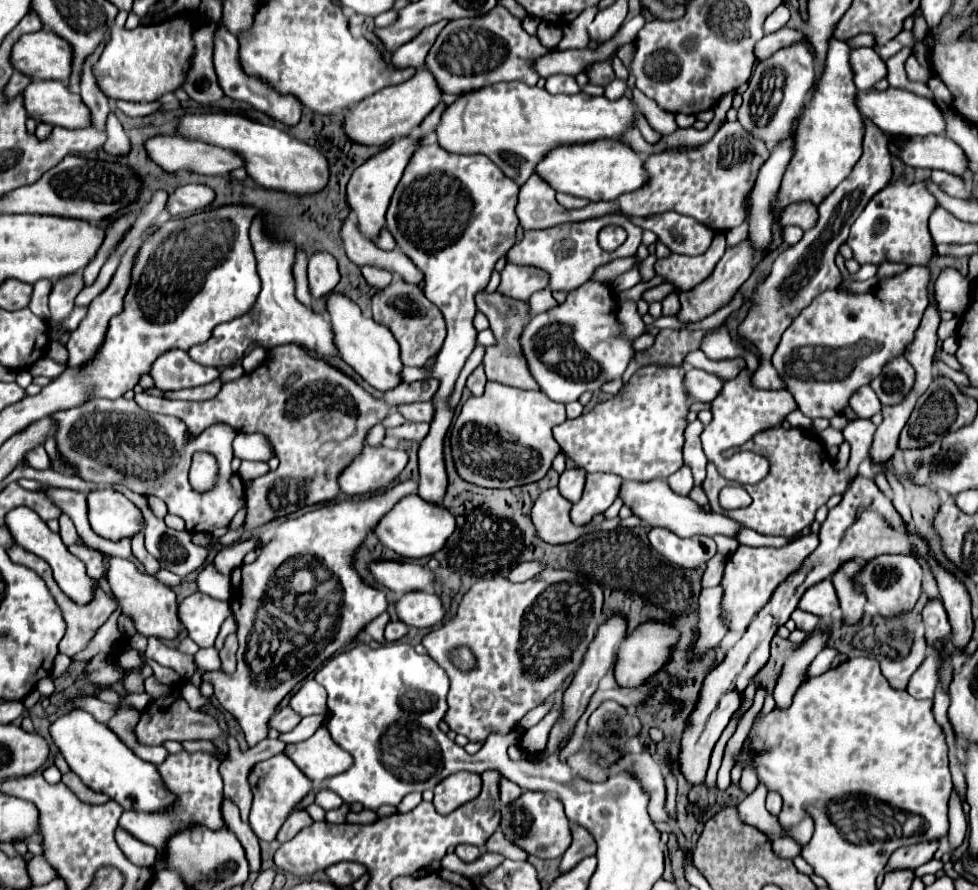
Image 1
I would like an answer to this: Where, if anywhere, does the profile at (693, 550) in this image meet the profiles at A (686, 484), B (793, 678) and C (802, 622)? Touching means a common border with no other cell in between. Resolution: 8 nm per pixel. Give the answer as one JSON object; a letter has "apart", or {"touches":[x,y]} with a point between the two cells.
{"A":"apart","B":"apart","C":"apart"}

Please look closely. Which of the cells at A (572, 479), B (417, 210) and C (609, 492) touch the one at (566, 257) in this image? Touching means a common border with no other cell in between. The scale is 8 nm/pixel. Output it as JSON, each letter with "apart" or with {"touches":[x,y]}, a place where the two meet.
{"A":"apart","B":{"touches":[509,248]},"C":"apart"}

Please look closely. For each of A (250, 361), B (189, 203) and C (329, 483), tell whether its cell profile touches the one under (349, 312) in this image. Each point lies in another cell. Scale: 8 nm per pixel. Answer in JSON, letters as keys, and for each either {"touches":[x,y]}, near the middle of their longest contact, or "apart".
{"A":"apart","B":"apart","C":{"touches":[393,387]}}

